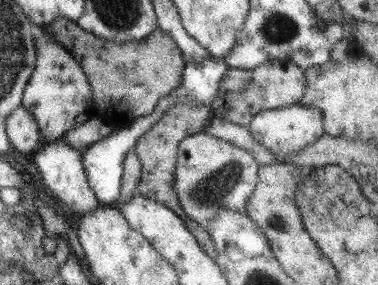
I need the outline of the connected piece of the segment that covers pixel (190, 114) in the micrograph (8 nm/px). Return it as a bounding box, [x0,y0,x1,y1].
[134,102,218,259]

